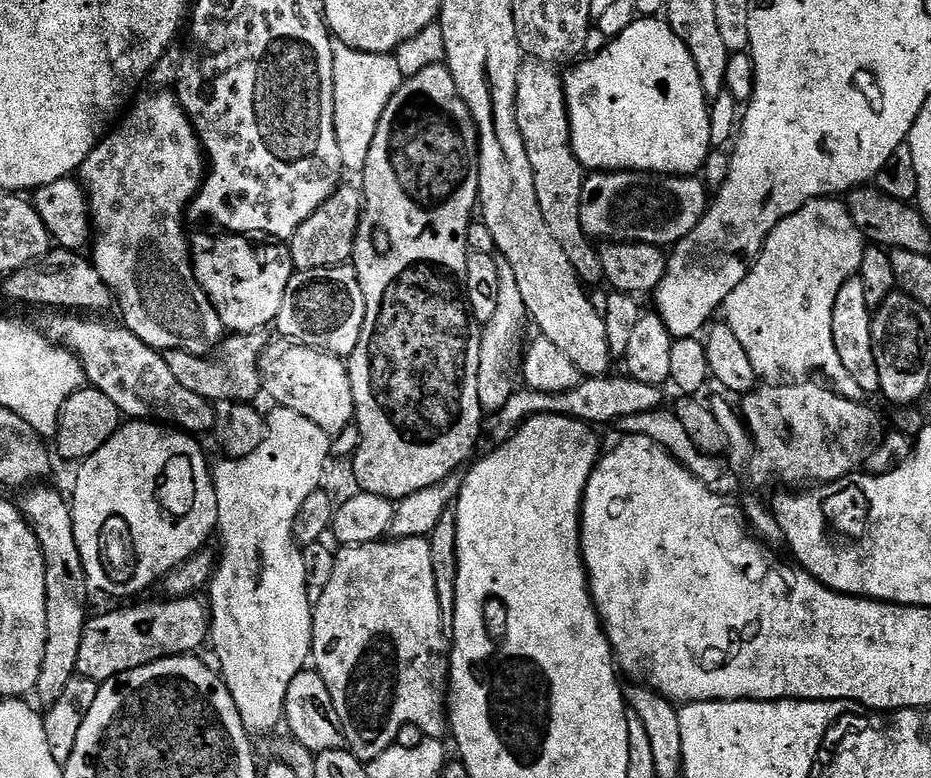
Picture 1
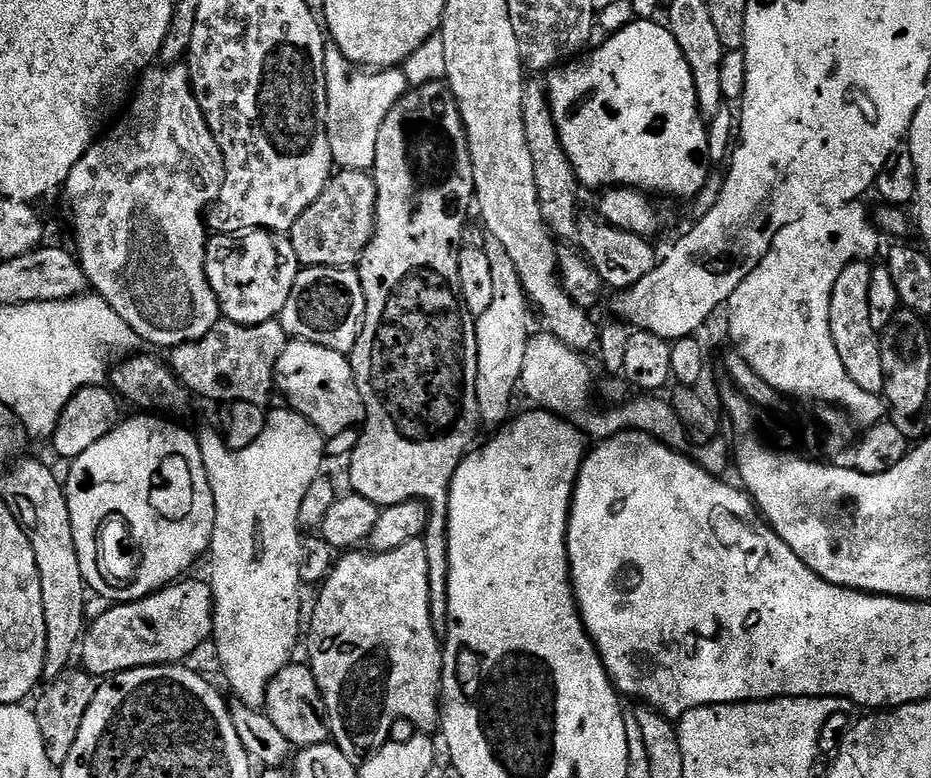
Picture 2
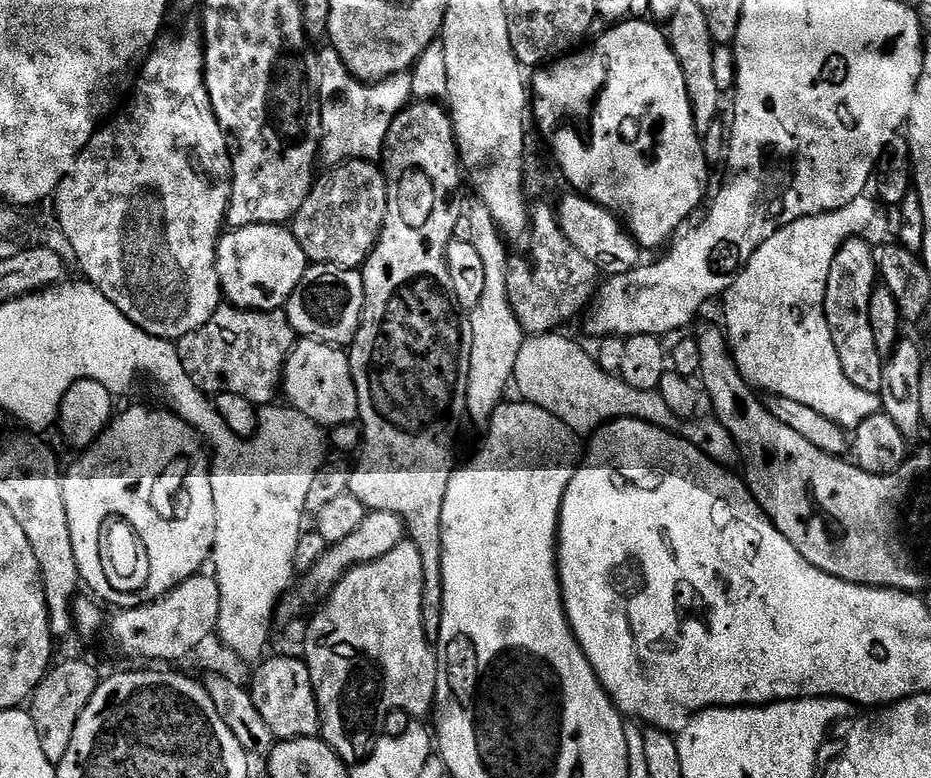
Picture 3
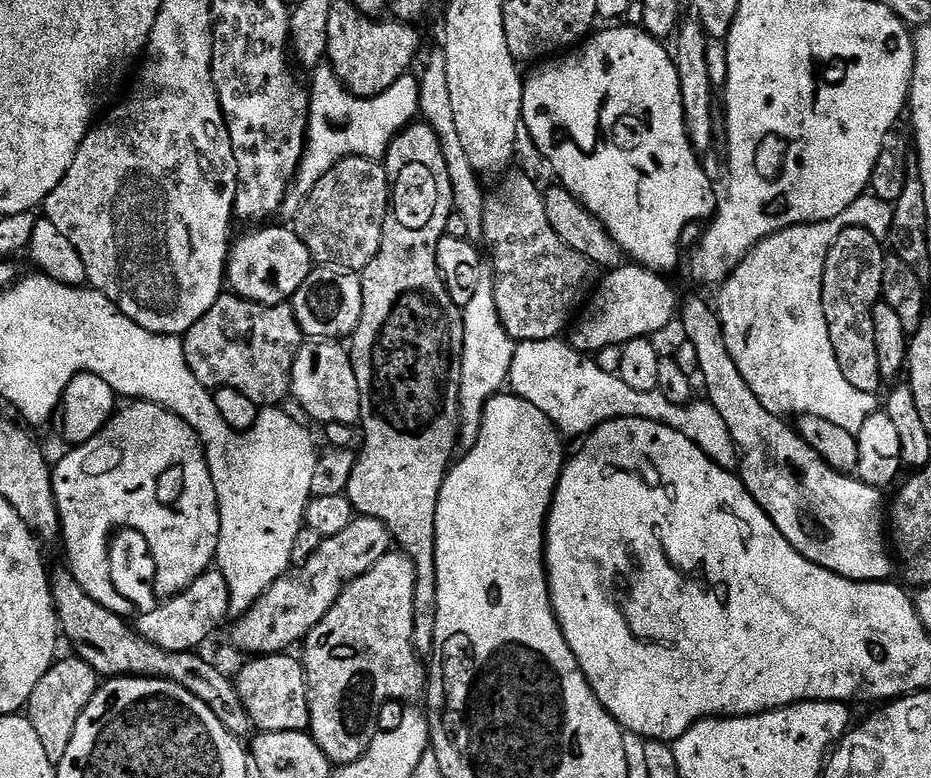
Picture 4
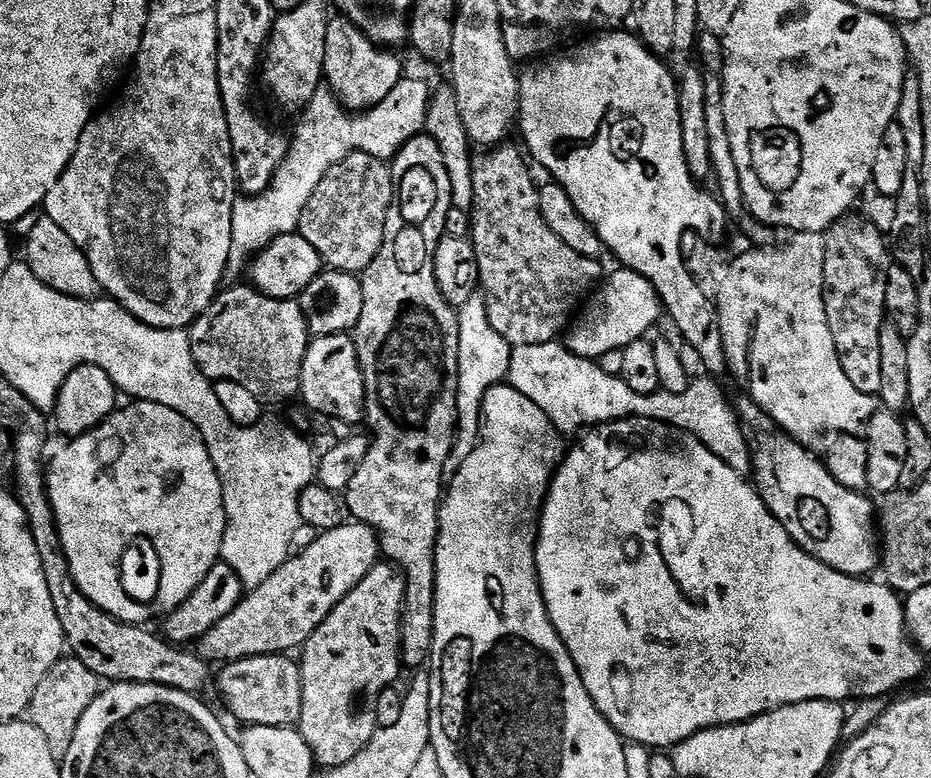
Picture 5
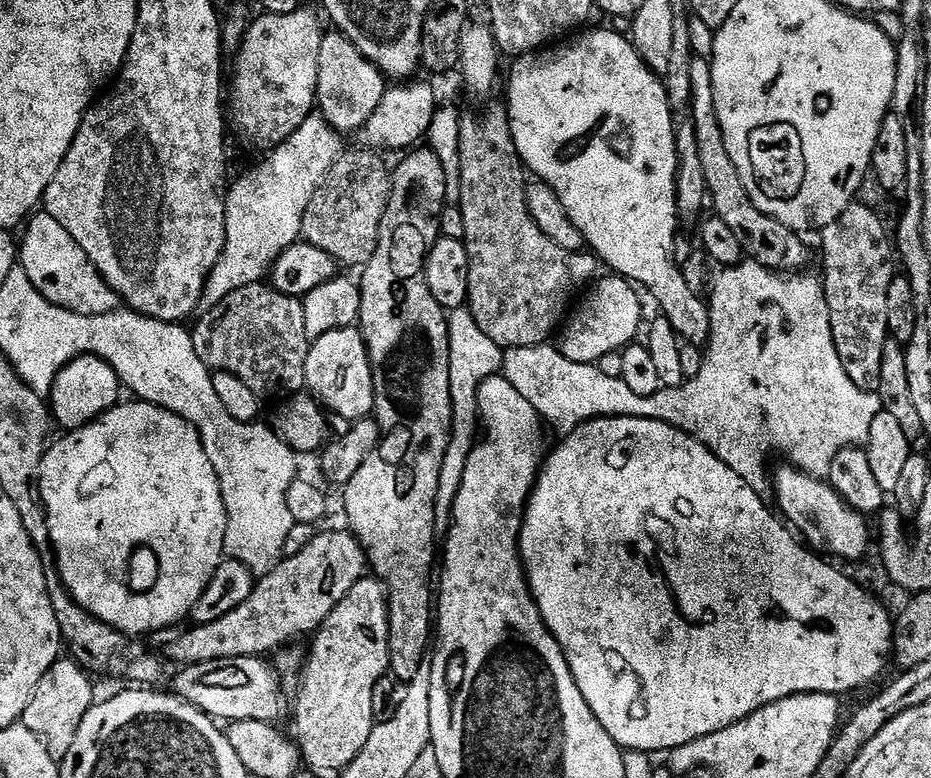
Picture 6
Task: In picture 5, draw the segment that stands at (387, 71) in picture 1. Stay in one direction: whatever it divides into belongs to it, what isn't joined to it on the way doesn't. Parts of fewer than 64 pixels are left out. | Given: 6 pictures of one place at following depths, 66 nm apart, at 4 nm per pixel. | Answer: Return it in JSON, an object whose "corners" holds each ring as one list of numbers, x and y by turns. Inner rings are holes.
{"corners":[[401,78,398,86,394,86,394,90,390,90,390,94,378,102,378,106,359,114,343,108,327,87,322,86,316,91,314,98,310,98,308,105,299,113,300,125,296,133,291,133,288,153,282,166,278,166,270,186,262,194,241,195,234,202,227,271,229,277,238,275,243,268,245,271,253,257,270,246,270,242,297,231,310,196,336,163,355,152,365,152,382,161,391,161,400,153,400,148,410,142,410,138,424,132,430,87,424,80,408,79]]}

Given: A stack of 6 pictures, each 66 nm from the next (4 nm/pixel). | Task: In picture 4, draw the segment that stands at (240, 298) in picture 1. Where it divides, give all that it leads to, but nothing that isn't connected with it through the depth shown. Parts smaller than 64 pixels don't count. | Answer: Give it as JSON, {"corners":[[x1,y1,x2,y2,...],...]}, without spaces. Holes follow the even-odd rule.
{"corners":[[288,226,262,228,238,240,228,249,227,287,242,299,252,300,255,303,289,303,298,286,302,286,302,282,306,282,306,278,312,273,314,261,310,250]]}

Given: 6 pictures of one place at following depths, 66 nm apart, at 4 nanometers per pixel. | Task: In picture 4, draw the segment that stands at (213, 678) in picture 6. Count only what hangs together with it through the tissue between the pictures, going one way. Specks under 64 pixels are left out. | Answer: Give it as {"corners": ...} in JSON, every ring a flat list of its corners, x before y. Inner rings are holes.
{"corners":[[292,654,256,656,249,660,252,660,249,664,241,666,240,673,235,673,234,681,255,727,260,732,308,732,310,702,308,701,308,675,304,672,303,663,297,657,295,660]]}

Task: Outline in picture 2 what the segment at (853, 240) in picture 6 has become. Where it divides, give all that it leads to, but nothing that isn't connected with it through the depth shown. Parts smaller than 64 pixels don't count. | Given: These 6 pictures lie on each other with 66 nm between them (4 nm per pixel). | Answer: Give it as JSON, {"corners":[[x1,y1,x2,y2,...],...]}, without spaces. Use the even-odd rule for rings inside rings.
{"corners":[[863,259,848,264,842,274,838,274,838,282,834,282,834,294,830,298,830,334,834,338,834,350,838,350,838,358,842,358,842,366,846,366,846,374,866,394,880,396,884,390,882,374,882,350,880,336,870,326,870,278,873,265]]}

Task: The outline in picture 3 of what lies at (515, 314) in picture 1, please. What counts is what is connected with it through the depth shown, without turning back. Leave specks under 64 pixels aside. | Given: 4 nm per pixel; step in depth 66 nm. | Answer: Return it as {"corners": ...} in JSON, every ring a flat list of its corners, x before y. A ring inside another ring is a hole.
{"corners":[[478,198,467,201,466,214,470,218,472,233,474,233,474,250,482,257,486,273,486,287,482,290,482,299,478,306,470,314,468,329,472,332,472,345,470,346,470,378,468,379,468,415,474,421,487,422,496,413,496,407,505,399,504,391,510,388,516,375,516,363,518,362,518,350,522,350,526,333,518,322,514,310,510,306,508,297,508,256,509,245,506,243,499,226,496,225,496,216,490,214,490,206]]}

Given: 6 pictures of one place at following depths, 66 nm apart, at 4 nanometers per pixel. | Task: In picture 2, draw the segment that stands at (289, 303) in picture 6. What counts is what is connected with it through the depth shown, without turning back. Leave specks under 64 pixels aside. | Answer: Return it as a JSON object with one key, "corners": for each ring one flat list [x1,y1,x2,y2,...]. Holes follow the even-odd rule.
{"corners":[[221,319,200,340,171,349,168,364,176,379,193,397,200,396,221,404,242,401,265,407,272,390,275,391,278,358,289,339,279,319,250,325]]}

